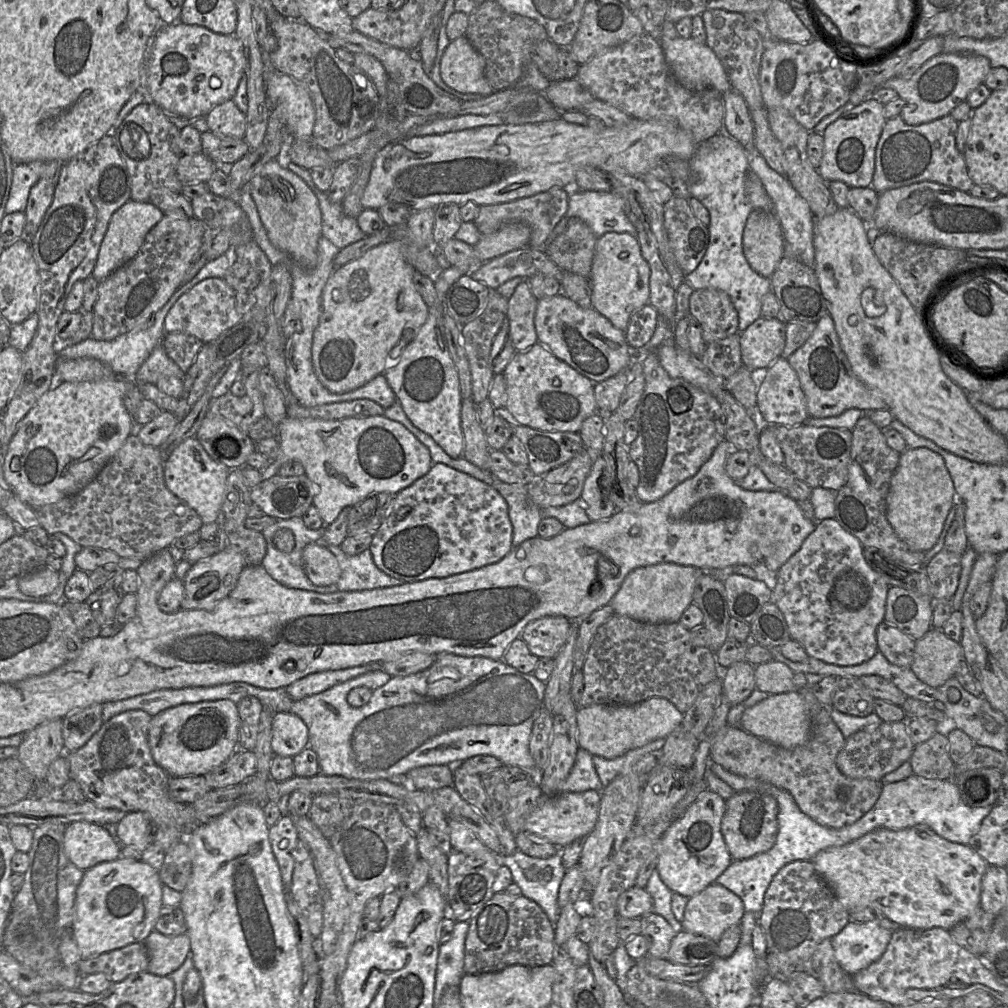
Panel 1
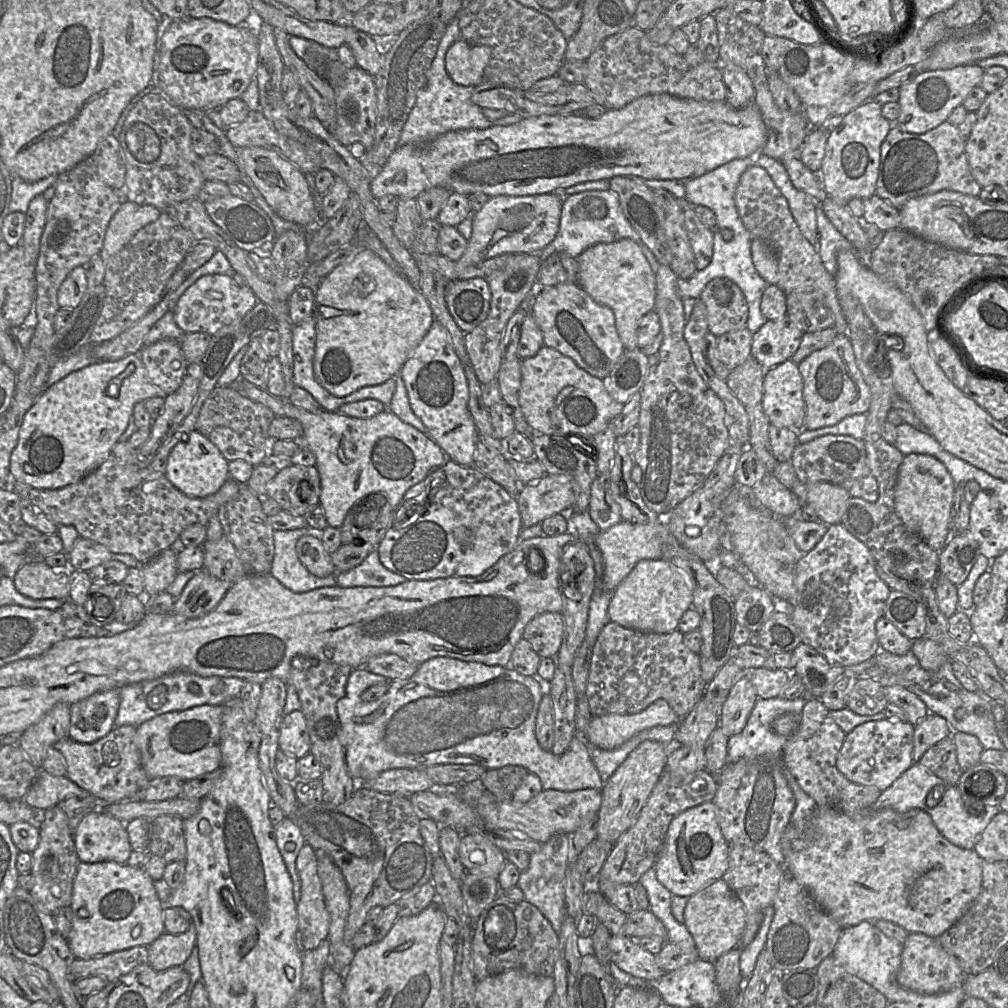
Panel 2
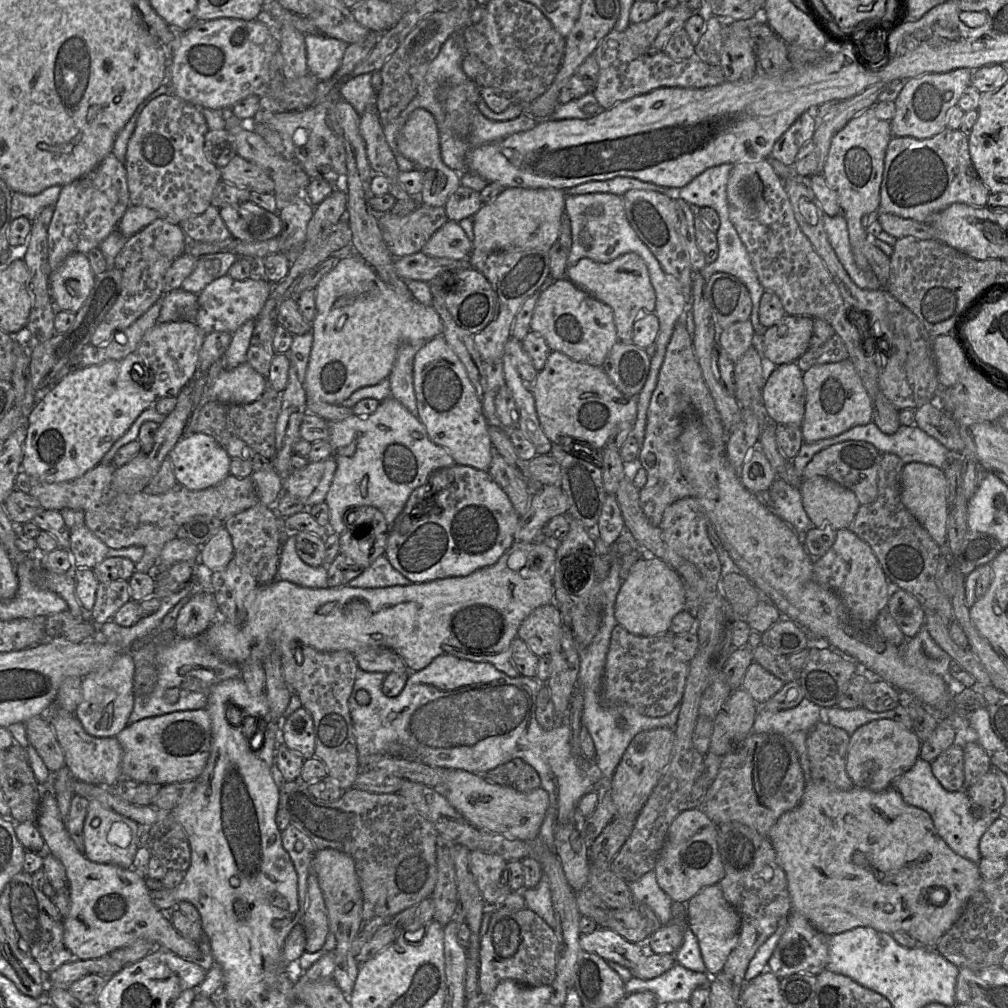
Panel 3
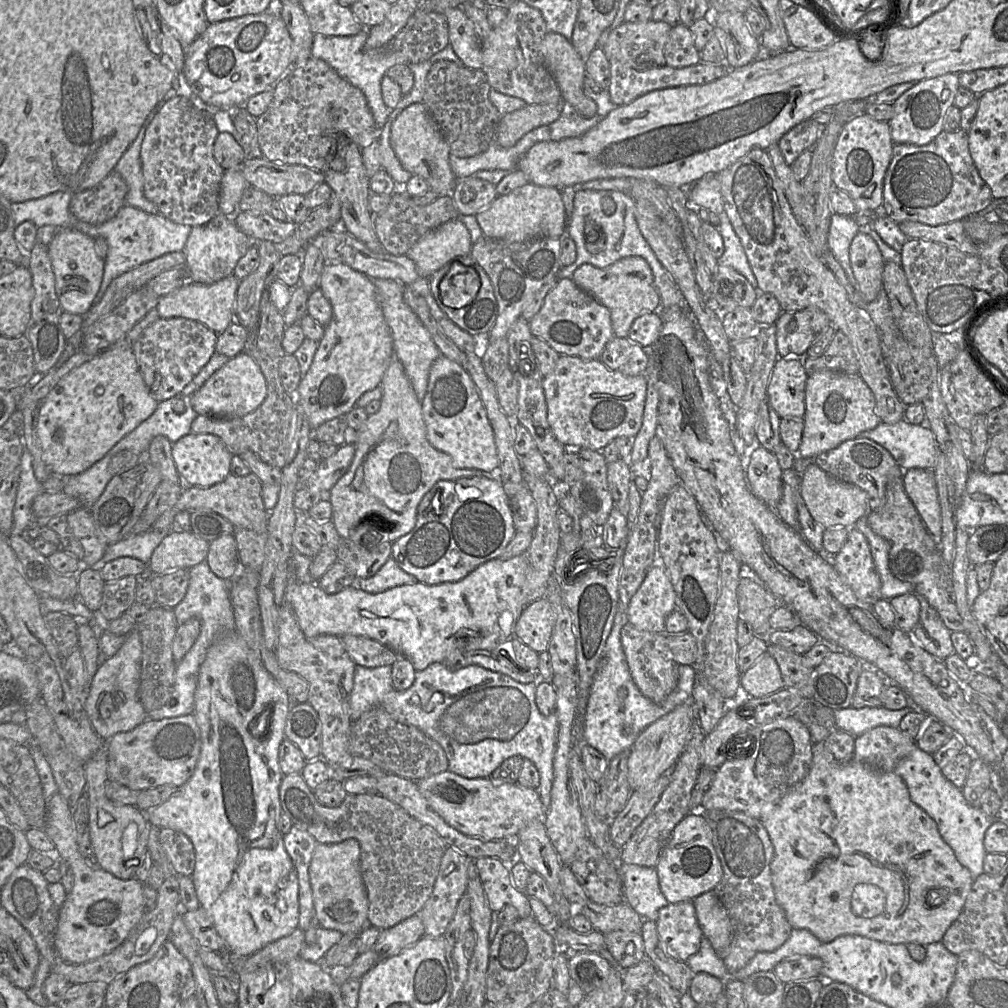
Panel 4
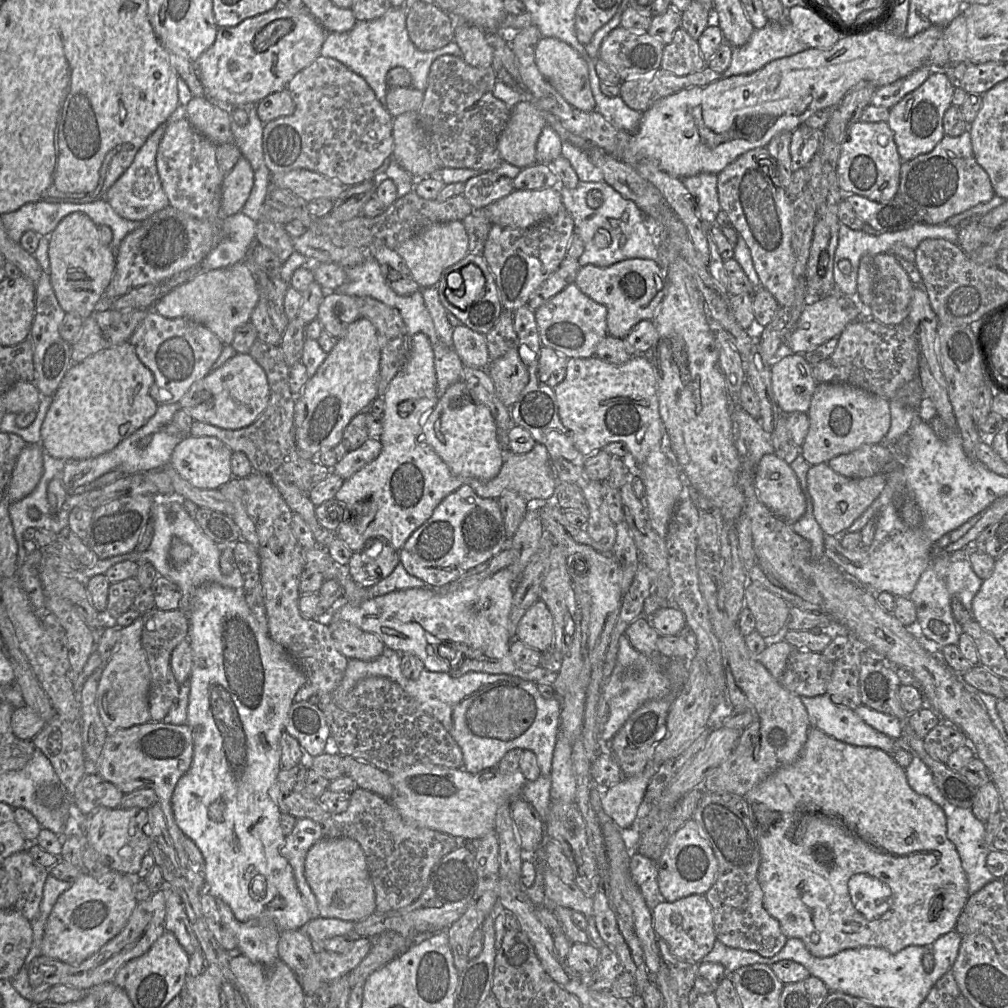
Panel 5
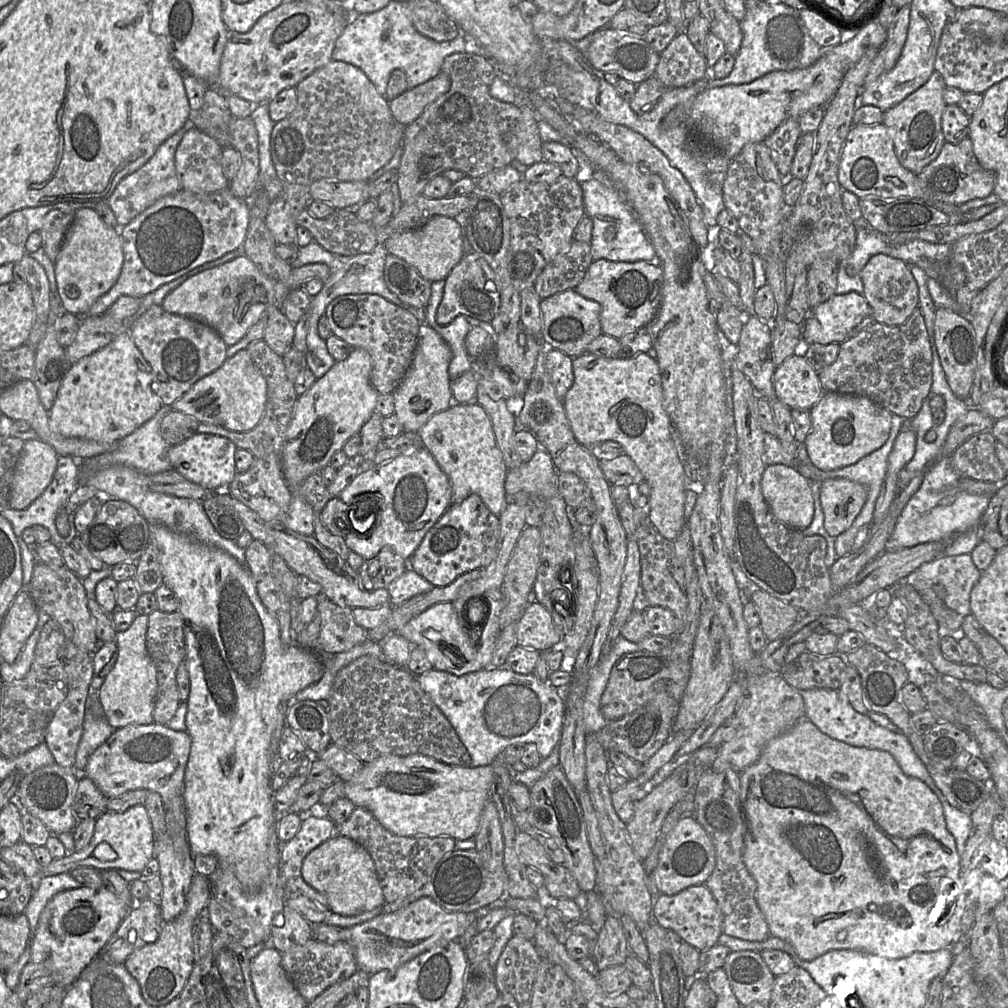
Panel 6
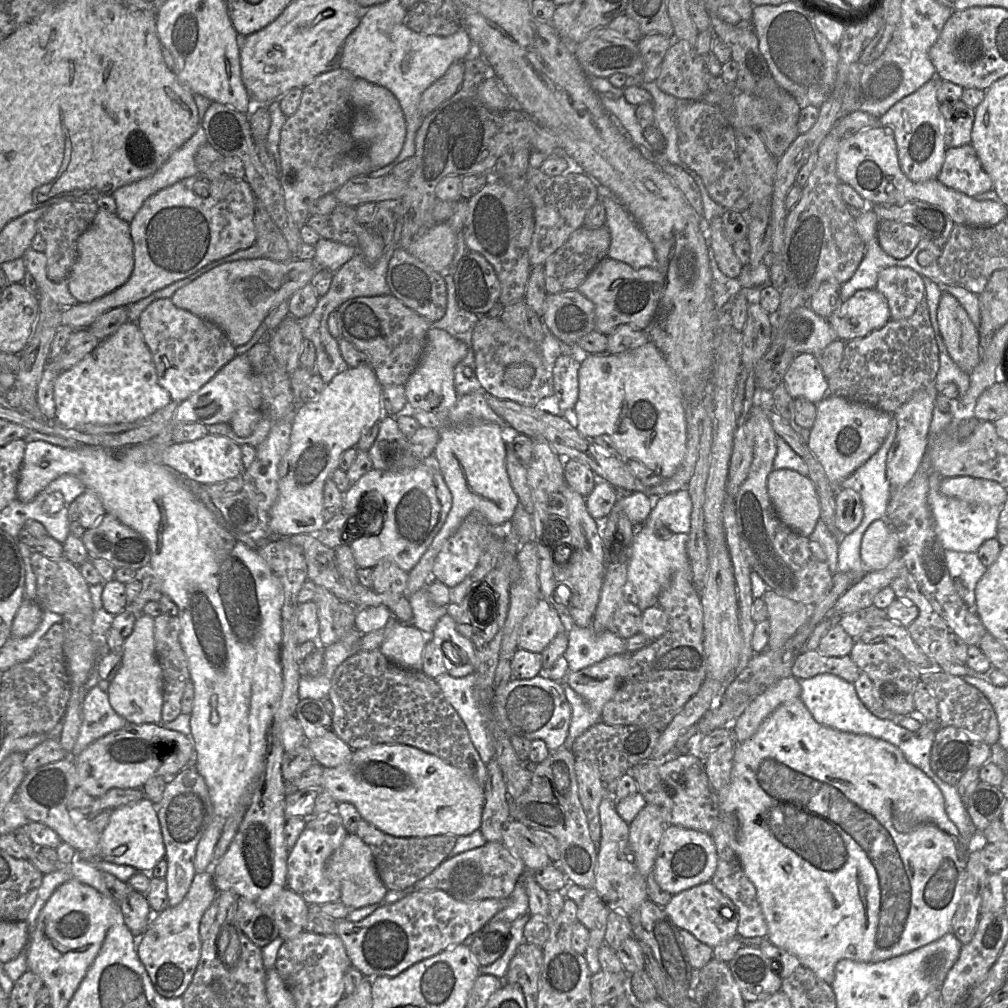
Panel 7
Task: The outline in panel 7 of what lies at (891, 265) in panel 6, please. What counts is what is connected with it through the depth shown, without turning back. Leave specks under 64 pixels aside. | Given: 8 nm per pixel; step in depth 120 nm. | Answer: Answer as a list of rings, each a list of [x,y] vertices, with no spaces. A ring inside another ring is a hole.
[[[890,266],[882,269],[875,289],[887,299],[890,320],[910,317],[925,299],[923,276],[908,267]]]

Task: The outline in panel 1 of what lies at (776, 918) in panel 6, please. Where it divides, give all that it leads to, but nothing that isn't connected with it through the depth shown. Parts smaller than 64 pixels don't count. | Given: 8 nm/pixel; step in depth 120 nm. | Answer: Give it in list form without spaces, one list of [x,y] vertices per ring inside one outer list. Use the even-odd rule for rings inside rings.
[[[918,824],[897,831],[886,828],[878,828],[848,844],[822,850],[816,854],[811,861],[814,863],[817,872],[827,881],[838,900],[849,913],[866,907],[878,909],[886,918],[894,922],[899,927],[914,930],[928,930],[931,928],[943,928],[949,930],[972,915],[975,910],[980,907],[982,878],[989,867],[989,864],[969,845],[946,840],[925,824]]]

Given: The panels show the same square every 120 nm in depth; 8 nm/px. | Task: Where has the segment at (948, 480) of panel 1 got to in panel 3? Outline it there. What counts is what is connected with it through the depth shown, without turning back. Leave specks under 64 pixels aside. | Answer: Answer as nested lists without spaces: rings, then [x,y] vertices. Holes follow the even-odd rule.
[[[920,462],[905,464],[901,474],[901,501],[938,546],[942,546],[947,541],[947,480],[943,469]]]

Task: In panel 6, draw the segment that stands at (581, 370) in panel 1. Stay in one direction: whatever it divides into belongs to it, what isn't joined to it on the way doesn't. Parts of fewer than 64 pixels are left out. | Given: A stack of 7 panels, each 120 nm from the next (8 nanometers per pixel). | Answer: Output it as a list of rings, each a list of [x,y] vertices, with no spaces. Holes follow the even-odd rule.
[[[573,290],[555,294],[540,303],[542,337],[553,349],[575,358],[587,352],[587,346],[602,334],[600,324],[601,306]]]

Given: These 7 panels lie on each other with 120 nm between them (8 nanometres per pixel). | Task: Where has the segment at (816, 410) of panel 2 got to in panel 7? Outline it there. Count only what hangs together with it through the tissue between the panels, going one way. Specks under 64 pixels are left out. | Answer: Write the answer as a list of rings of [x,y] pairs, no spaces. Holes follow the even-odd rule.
[[[839,396],[824,397],[817,403],[808,444],[833,487],[837,487],[880,449],[890,430],[891,419],[890,413]]]

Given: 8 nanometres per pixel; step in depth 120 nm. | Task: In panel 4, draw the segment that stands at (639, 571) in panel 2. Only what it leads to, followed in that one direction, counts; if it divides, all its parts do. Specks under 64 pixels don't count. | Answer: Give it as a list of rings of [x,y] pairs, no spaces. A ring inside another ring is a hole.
[[[653,565],[631,598],[628,623],[643,631],[664,633],[666,618],[676,609],[676,594],[665,568]]]

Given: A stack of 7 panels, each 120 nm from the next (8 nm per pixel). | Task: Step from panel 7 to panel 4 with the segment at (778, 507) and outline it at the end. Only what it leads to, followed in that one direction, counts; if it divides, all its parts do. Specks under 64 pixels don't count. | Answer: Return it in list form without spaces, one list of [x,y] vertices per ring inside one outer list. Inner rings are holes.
[[[763,446],[752,454],[747,470],[750,490],[771,508],[776,509],[783,495],[783,470],[776,455]]]

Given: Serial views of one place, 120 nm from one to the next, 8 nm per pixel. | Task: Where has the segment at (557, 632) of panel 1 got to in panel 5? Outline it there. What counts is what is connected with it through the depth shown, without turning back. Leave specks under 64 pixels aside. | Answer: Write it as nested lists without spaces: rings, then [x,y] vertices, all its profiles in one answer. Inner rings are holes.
[[[542,600],[535,602],[521,618],[516,639],[539,652],[552,648],[554,638],[553,617]]]

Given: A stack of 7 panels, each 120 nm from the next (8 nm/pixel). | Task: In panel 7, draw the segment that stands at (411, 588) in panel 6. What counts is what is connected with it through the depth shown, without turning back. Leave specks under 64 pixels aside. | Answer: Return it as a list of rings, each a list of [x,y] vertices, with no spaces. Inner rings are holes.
[[[426,587],[407,596],[407,599],[413,612],[411,624],[426,636],[431,635],[438,620],[448,613],[447,606],[438,606],[432,601]]]

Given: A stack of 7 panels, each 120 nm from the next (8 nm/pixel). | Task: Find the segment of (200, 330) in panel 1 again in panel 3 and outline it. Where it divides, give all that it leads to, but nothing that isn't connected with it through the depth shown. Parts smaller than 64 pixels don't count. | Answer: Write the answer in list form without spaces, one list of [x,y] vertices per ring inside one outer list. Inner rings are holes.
[[[228,274],[209,283],[197,294],[196,310],[193,322],[205,333],[234,333],[246,321],[257,319],[265,302],[272,295],[272,283],[265,278],[254,276],[238,281]]]

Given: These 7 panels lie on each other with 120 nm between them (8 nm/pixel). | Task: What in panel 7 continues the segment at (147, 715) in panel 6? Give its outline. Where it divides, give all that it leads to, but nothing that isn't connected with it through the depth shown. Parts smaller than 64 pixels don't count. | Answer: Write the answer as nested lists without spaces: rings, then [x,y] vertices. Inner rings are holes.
[[[137,615],[133,631],[124,639],[120,667],[107,690],[111,707],[128,723],[159,723],[163,705],[163,672],[155,652],[154,618]]]

